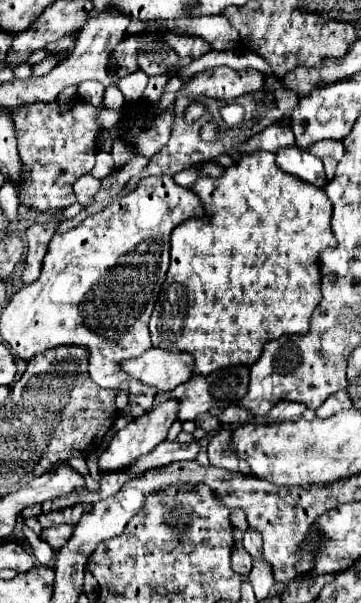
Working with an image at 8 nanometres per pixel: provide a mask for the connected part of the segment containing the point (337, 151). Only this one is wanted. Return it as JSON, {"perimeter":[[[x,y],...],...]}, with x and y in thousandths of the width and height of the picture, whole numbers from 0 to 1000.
{"perimeter":[[[889,234],[889,237],[850,244],[850,250],[867,254],[873,260],[884,260],[884,264],[922,260],[922,264],[939,267],[950,260],[950,237],[945,234]]]}

